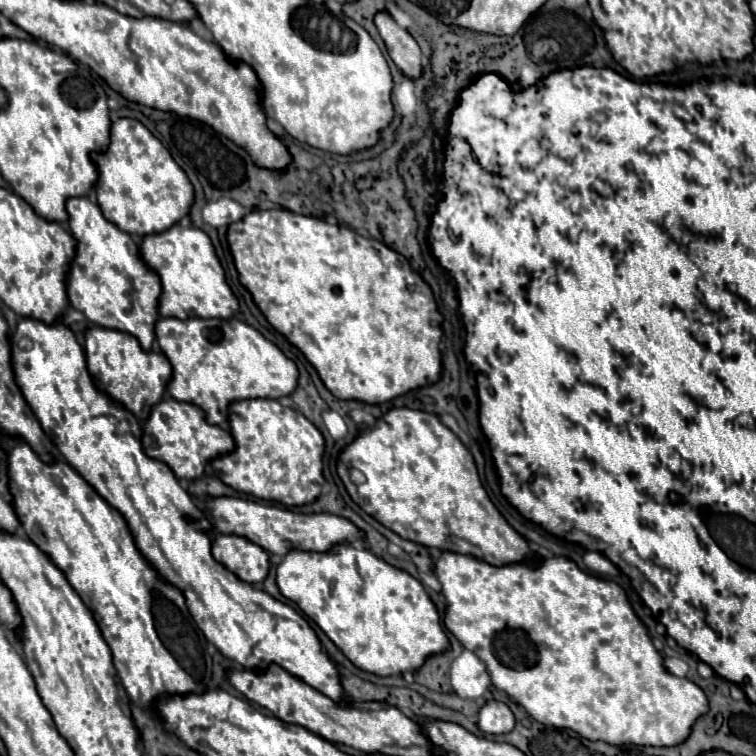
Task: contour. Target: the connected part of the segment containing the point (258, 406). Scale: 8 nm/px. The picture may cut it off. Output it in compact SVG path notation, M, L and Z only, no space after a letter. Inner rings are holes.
M251 398L229 406L229 424L235 440L235 450L211 462L211 472L217 478L221 478L227 486L231 486L237 492L245 492L261 500L275 500L285 506L303 506L317 500L317 496L321 494L321 484L325 482L323 478L325 438L301 412L283 408L277 400Z

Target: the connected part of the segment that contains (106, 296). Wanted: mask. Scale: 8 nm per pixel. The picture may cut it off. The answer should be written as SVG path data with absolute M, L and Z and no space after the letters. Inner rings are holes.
M71 198L67 212L71 234L77 238L77 254L67 278L71 306L101 328L135 336L141 348L149 352L155 340L155 322L159 320L157 292L161 292L161 284L157 284L157 276L137 260L137 242L133 236L105 220L101 208L91 198Z

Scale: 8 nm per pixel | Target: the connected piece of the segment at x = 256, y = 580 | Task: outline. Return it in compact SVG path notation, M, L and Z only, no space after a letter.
M217 534L213 558L249 584L261 584L269 574L269 552L237 534Z

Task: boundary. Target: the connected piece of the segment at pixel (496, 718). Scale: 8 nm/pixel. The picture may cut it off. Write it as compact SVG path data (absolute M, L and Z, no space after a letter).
M491 700L479 710L477 726L487 734L507 734L515 726L515 716L507 704Z

